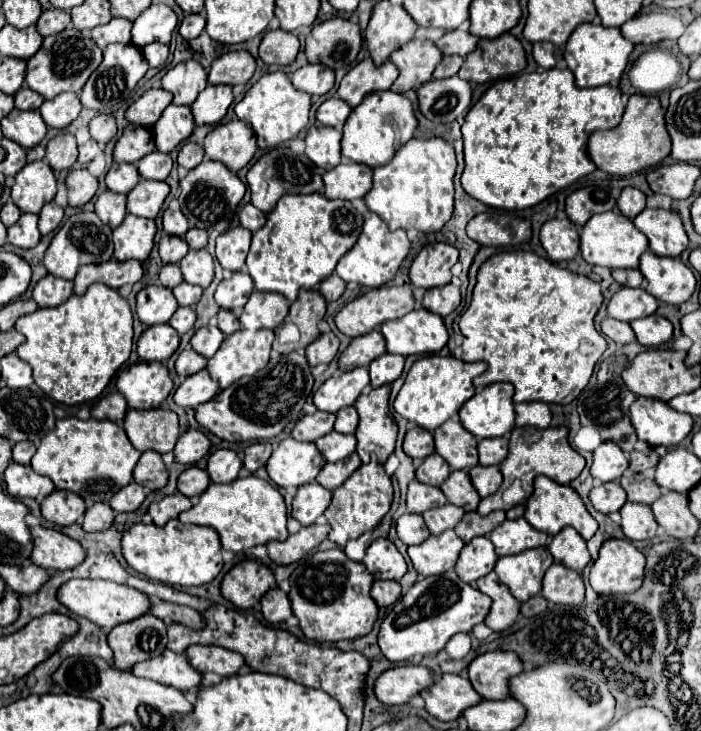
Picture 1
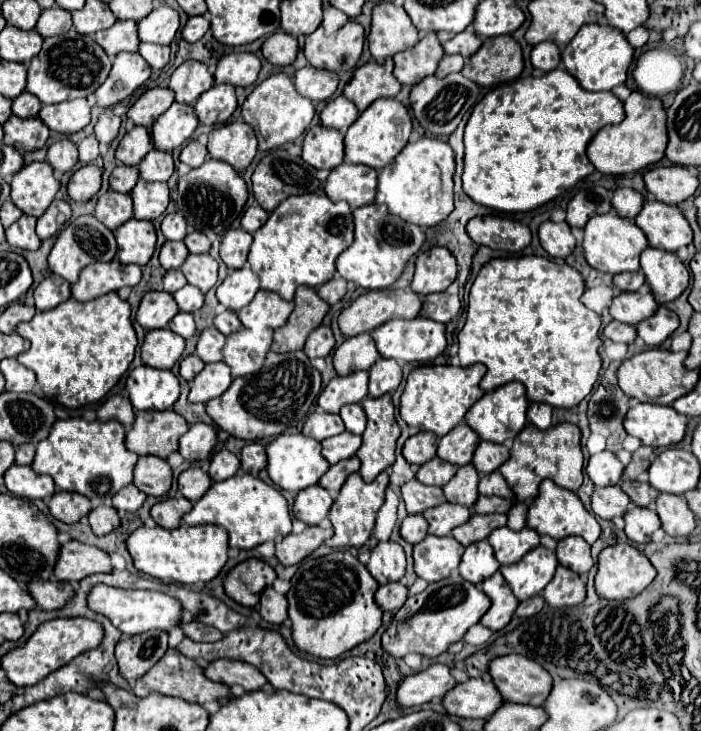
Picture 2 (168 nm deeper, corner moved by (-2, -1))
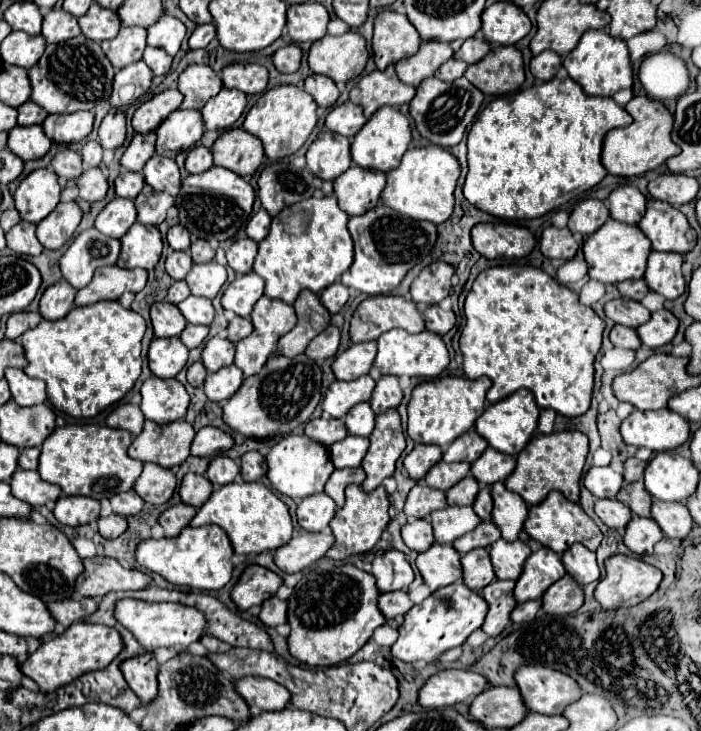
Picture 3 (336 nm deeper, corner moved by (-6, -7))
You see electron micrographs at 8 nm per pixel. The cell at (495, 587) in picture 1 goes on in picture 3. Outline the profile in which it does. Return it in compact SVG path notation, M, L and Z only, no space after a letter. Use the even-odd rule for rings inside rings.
M494 579L486 589L482 589L482 597L486 593L486 603L488 603L488 613L482 623L482 631L486 631L488 637L496 637L502 633L506 623L510 623L510 611L516 607L514 601L514 581L498 581Z

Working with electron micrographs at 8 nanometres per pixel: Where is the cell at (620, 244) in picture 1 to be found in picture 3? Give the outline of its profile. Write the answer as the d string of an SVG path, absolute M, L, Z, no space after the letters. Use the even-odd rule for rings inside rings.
M608 219L594 235L590 235L584 241L582 251L588 263L588 277L606 285L606 283L620 283L626 279L642 279L652 247L646 235L642 235L642 231L636 225L626 225Z

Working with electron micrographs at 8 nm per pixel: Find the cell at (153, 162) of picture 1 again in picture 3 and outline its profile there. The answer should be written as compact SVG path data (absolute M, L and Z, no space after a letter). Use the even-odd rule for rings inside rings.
M154 155L142 169L144 179L156 191L164 191L168 185L180 185L180 171L174 159Z

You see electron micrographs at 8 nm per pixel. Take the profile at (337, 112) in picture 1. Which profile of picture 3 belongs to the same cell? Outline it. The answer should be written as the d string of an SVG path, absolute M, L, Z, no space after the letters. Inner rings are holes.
M346 101L334 107L326 117L326 129L340 133L348 139L352 139L362 129L364 123L366 123L366 117L362 115L362 107L354 105L352 101Z

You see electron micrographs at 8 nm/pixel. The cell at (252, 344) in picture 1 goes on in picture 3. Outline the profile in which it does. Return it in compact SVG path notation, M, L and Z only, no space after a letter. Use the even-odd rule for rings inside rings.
M252 333L236 343L234 365L244 371L246 377L256 375L266 359L277 350L279 336L276 333Z

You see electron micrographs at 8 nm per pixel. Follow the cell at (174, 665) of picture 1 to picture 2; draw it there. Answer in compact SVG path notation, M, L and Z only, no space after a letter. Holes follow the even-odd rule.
M168 649L168 653L162 657L162 661L158 661L148 673L144 673L142 677L136 679L134 693L138 697L146 697L152 691L172 695L172 697L182 697L188 703L206 703L206 701L216 701L220 697L230 697L230 687L228 685L214 683L214 681L206 679L204 673L202 673L202 667L194 659L182 655L176 649Z

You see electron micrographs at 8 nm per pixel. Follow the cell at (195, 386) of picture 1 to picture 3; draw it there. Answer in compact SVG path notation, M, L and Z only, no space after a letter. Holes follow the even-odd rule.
M230 365L230 367L224 367L216 373L210 373L204 381L204 393L210 401L224 401L224 399L230 399L238 387L242 385L244 381L244 375L240 369L236 369L236 365Z

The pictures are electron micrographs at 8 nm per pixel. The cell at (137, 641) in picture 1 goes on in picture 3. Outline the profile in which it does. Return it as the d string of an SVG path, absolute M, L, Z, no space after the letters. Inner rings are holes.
M148 651L138 659L128 659L126 663L122 663L122 673L142 705L152 703L158 697L158 663L154 653Z

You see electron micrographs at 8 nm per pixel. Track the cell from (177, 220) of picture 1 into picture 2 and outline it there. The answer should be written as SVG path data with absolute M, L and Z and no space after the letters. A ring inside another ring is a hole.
M170 213L164 217L162 221L162 233L166 239L170 241L182 241L186 237L186 219L182 217L182 213Z

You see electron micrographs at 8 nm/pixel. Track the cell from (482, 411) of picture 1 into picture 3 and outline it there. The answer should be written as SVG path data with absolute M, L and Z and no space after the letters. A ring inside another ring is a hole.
M518 389L518 393L512 393L510 397L506 397L504 401L492 403L486 407L484 415L476 421L476 431L490 443L490 447L494 447L496 451L502 453L510 453L510 455L518 455L528 441L532 439L532 435L536 433L538 427L538 413L540 407L534 401L534 395L526 389Z

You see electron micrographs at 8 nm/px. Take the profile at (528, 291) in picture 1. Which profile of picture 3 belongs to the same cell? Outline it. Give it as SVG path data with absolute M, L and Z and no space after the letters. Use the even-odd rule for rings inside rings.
M502 265L482 271L464 301L466 327L460 335L460 351L464 355L464 375L478 379L482 375L492 379L486 395L490 403L498 403L518 389L534 393L538 407L554 409L566 417L578 417L588 411L594 387L594 359L602 347L604 321L590 309L580 305L578 295L560 285L542 269L530 265Z

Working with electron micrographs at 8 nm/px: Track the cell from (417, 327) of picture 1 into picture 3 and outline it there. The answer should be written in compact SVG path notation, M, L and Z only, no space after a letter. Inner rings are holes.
M392 329L388 333L382 333L378 337L378 355L374 359L374 367L380 371L380 375L408 375L408 377L422 377L422 379L434 379L448 367L448 349L440 335L434 335L430 331L422 333L406 333L402 329Z

